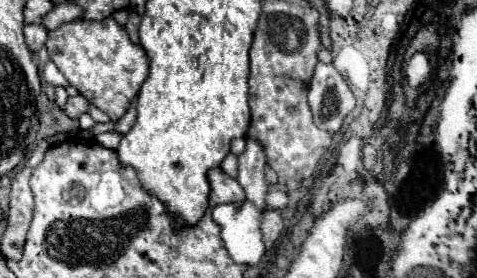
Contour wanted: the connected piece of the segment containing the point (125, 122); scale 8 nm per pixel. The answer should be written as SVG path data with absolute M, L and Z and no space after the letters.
M138 96L130 102L130 106L128 106L128 110L126 110L126 114L116 122L116 128L114 128L114 132L128 132L130 128L132 128L132 124L136 122L136 100L138 100Z

